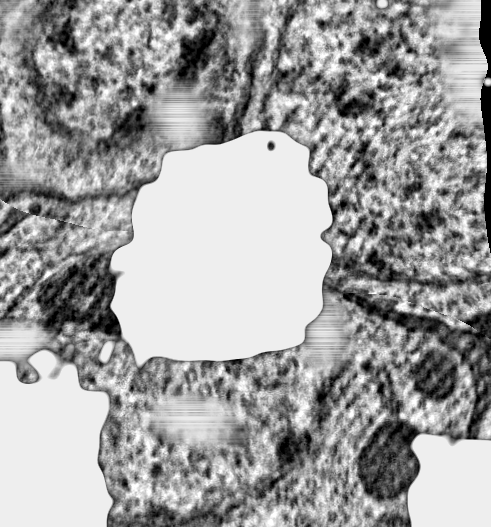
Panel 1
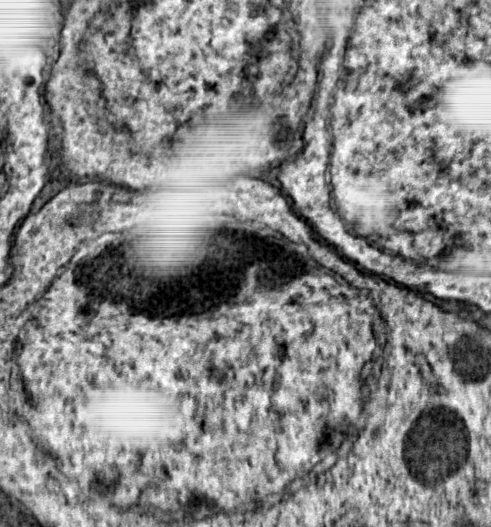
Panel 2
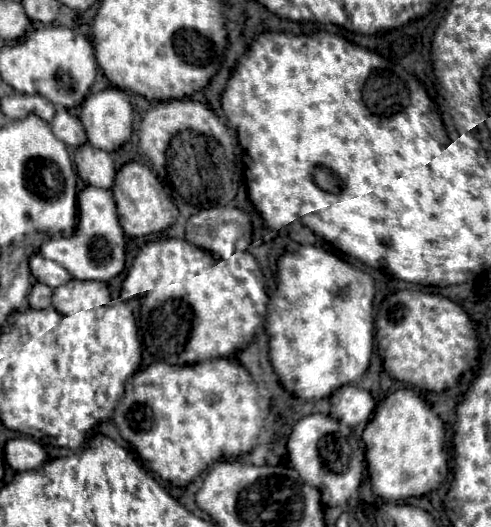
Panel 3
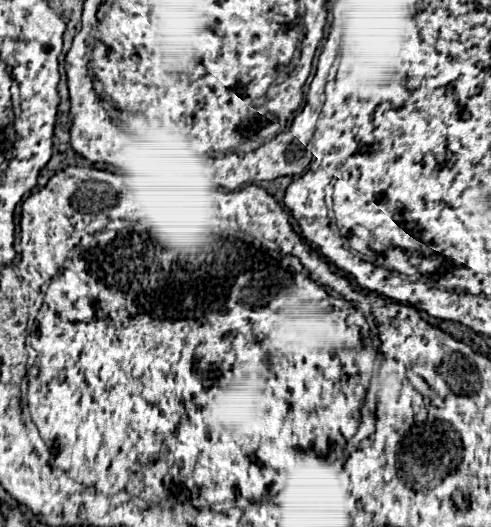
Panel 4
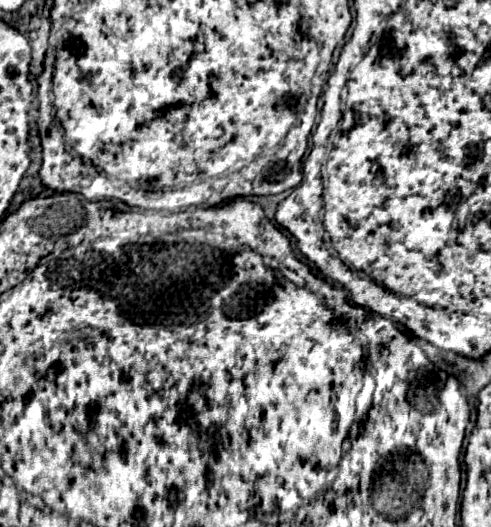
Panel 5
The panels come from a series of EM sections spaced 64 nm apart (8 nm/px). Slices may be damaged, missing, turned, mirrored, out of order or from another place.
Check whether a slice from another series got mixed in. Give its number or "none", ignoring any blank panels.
3

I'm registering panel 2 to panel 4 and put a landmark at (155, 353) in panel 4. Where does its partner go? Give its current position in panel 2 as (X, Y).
(160, 353)

